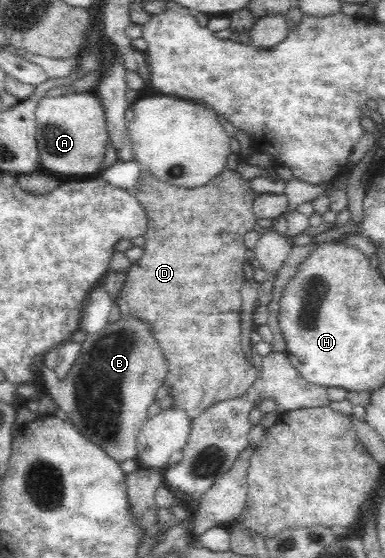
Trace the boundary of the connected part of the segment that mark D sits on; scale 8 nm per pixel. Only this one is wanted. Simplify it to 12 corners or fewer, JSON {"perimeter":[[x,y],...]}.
{"perimeter":[[141,166],[143,258],[113,300],[147,321],[191,422],[256,379],[241,286],[256,198]]}

